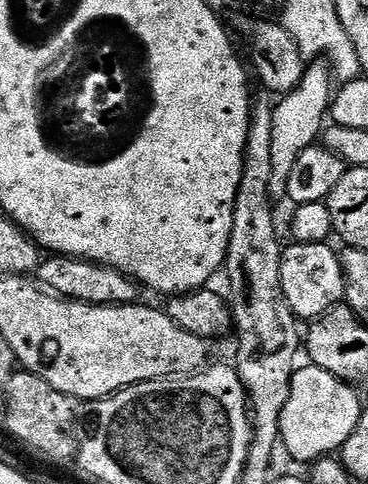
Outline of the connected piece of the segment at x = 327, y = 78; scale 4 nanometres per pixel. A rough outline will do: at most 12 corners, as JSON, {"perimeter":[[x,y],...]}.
{"perimeter":[[328,63],[308,64],[271,117],[270,200],[331,111]]}

